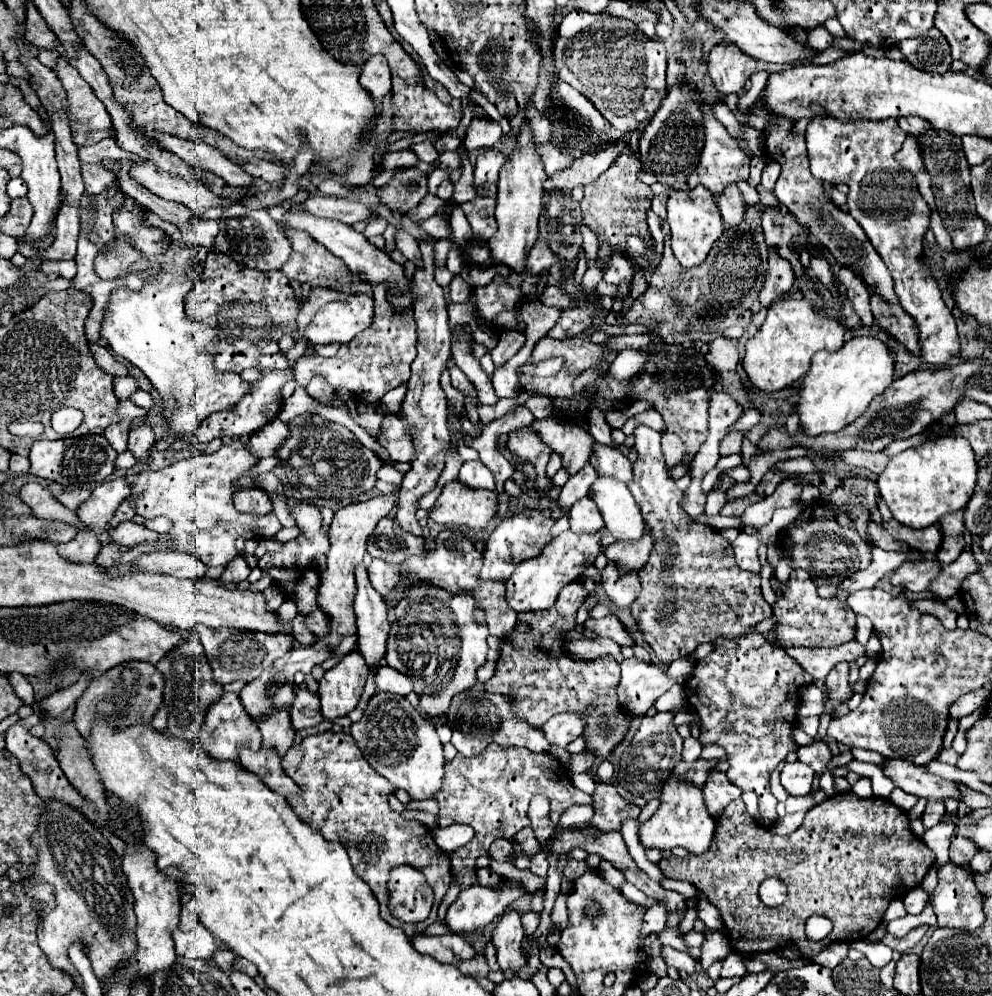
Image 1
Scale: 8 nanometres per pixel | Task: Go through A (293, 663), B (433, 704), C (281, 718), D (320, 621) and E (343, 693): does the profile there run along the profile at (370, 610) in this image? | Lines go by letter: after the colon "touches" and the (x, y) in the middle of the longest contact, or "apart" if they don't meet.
A: touches (353, 603)
B: touches (388, 634)
C: apart
D: apart
E: touches (364, 657)

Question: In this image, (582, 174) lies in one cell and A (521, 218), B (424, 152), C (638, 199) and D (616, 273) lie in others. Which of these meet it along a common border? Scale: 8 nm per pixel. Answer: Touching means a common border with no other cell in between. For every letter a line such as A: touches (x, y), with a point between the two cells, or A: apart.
A: touches (543, 184)
B: apart
C: touches (608, 166)
D: apart

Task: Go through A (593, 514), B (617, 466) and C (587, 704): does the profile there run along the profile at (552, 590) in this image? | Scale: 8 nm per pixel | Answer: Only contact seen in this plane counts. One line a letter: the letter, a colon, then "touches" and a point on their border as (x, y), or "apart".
A: touches (585, 533)
B: apart
C: touches (559, 594)

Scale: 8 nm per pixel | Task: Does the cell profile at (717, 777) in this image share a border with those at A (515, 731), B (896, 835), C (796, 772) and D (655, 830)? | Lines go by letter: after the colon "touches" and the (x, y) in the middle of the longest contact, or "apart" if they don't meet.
A: apart
B: touches (731, 801)
C: apart
D: touches (705, 803)

